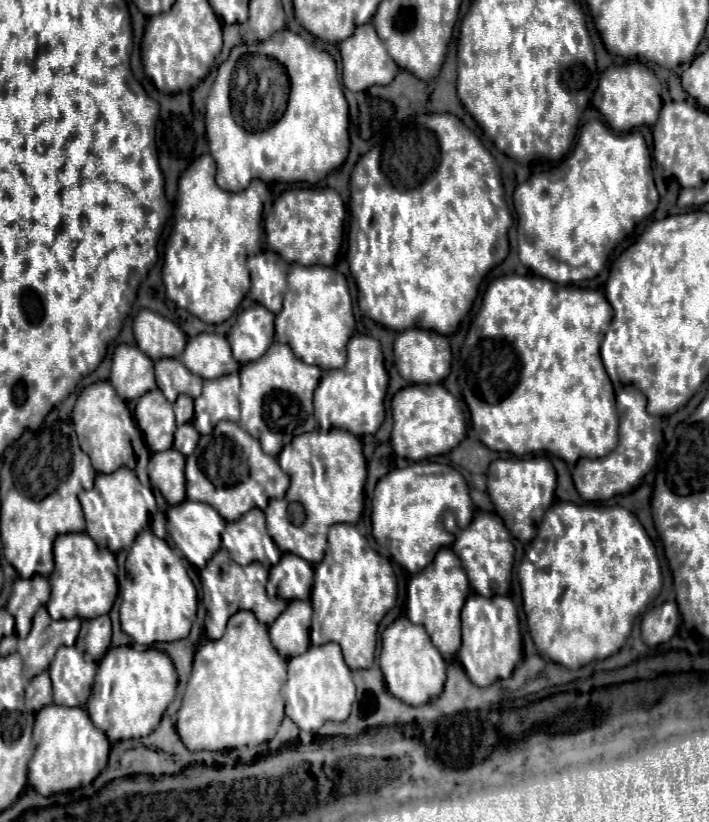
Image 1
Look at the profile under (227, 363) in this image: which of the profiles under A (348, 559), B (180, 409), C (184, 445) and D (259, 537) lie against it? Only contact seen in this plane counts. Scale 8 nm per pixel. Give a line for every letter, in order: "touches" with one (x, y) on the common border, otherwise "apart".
A: apart
B: apart
C: apart
D: apart

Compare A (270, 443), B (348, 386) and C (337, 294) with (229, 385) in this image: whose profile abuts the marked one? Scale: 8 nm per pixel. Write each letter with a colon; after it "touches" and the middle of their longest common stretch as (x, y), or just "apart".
A: touches (237, 397)
B: apart
C: apart

